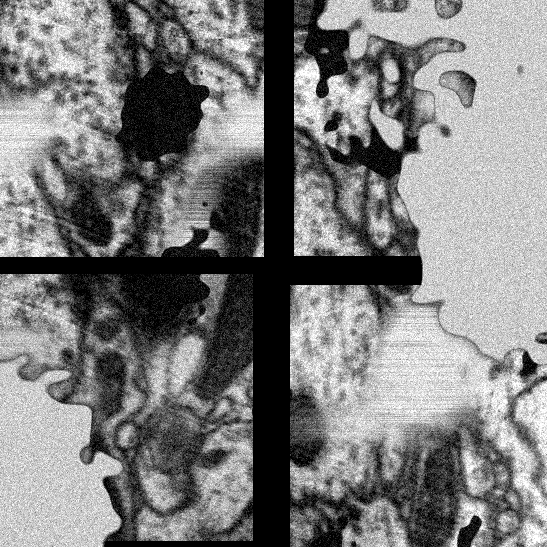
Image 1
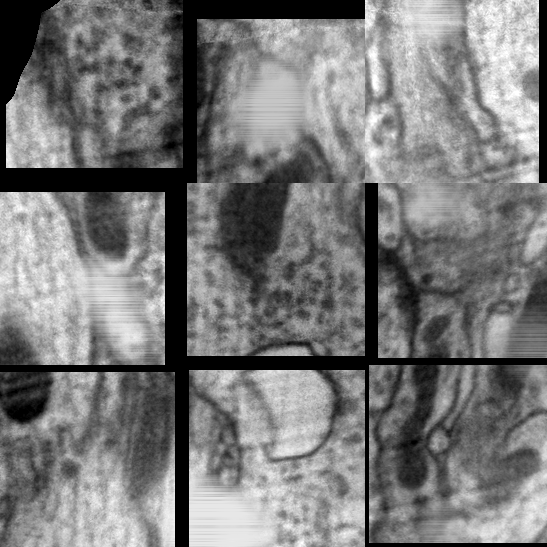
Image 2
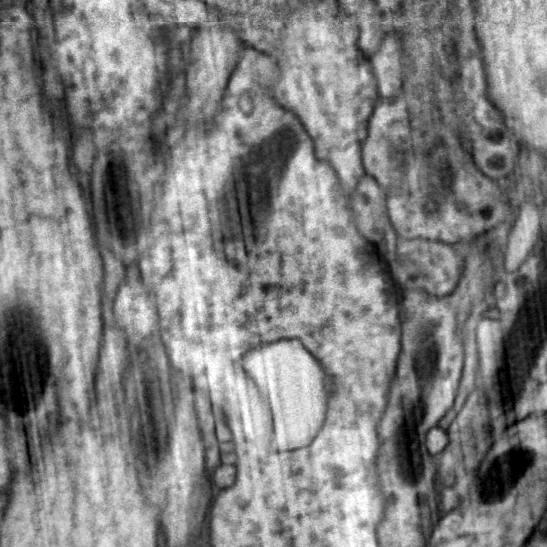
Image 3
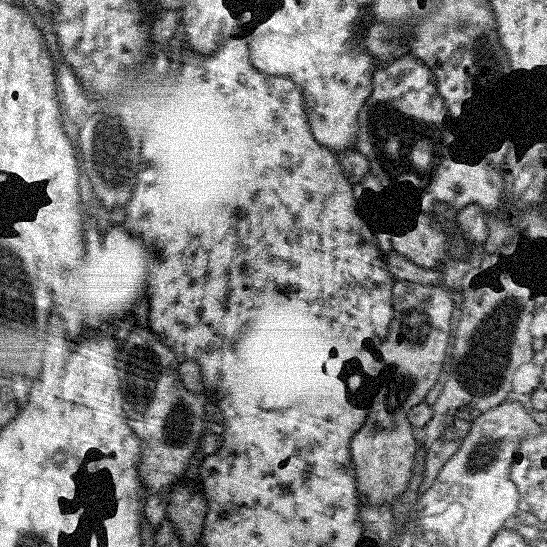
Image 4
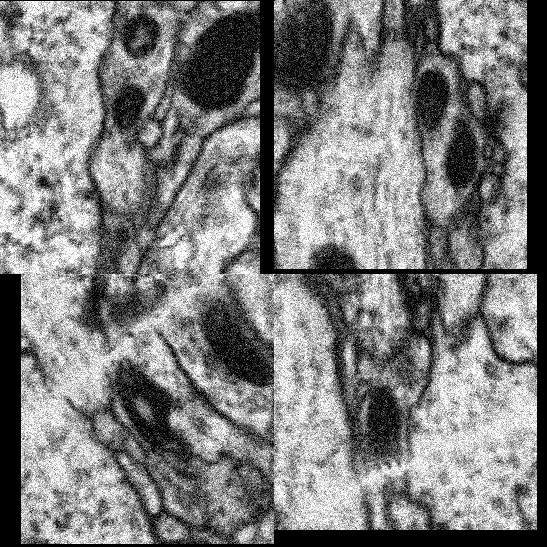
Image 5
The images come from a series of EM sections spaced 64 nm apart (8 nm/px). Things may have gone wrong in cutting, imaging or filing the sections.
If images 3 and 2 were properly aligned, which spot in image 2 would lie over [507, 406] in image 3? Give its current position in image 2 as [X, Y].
[507, 405]

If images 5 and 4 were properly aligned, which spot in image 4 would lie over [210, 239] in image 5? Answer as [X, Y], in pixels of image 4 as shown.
[478, 505]

